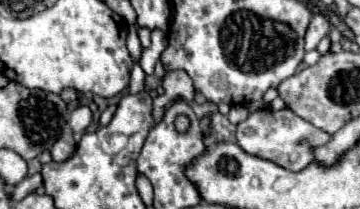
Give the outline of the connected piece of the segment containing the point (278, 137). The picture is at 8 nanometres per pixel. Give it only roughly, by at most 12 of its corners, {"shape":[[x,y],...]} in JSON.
{"shape":[[290,109],[238,123],[238,145],[302,171],[328,133]]}

